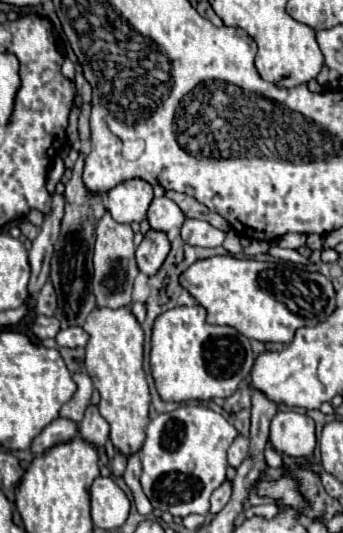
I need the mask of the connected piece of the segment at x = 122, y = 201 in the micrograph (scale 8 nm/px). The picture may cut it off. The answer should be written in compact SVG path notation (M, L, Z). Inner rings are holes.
M127 180L107 194L111 216L121 224L141 222L147 218L147 208L153 200L153 188L145 180Z

